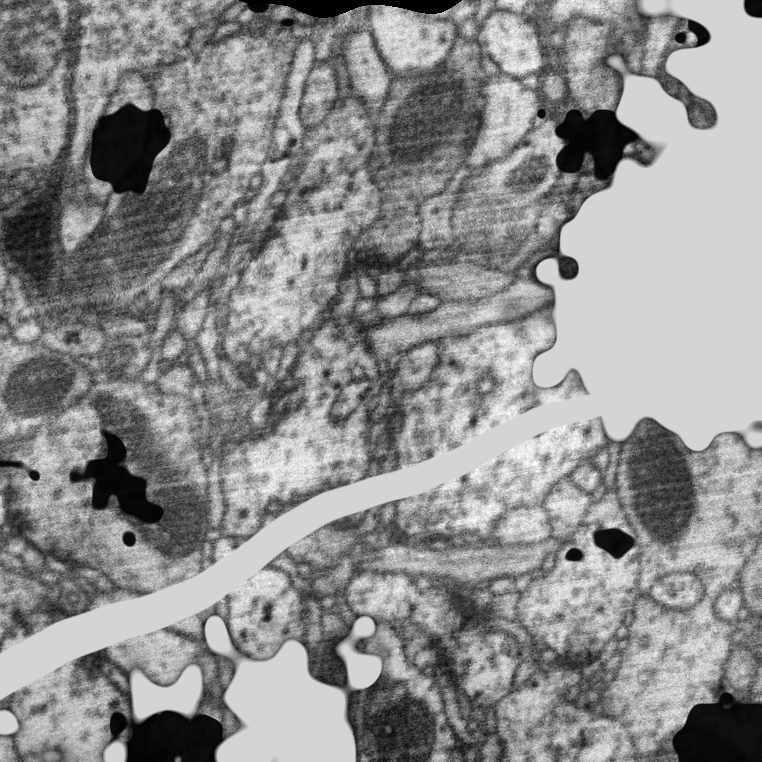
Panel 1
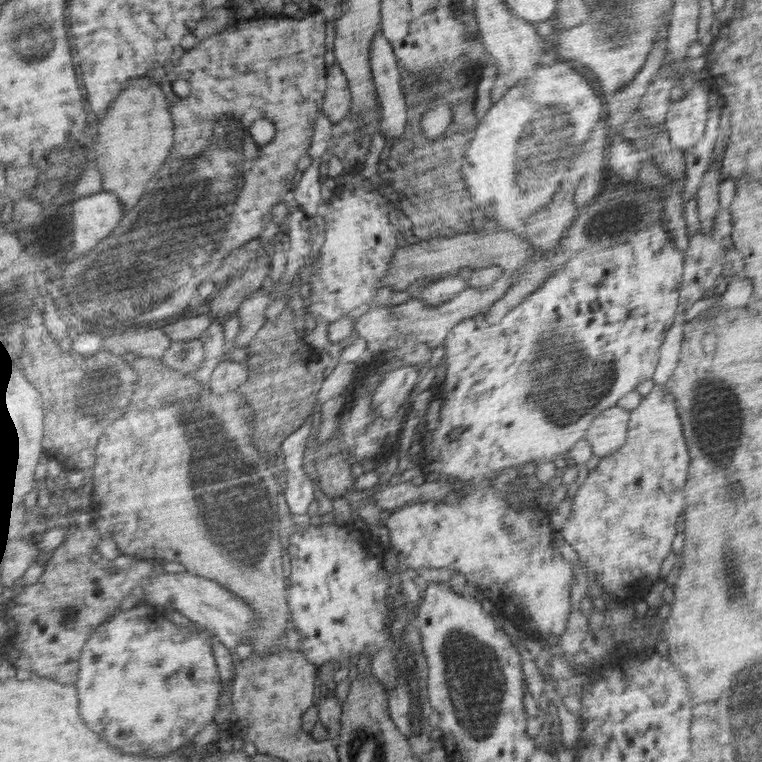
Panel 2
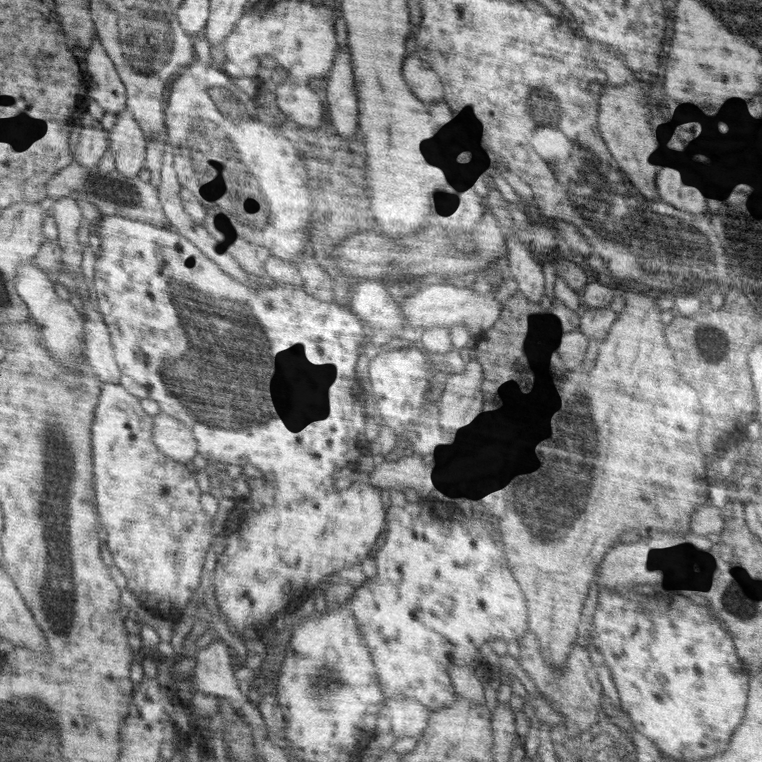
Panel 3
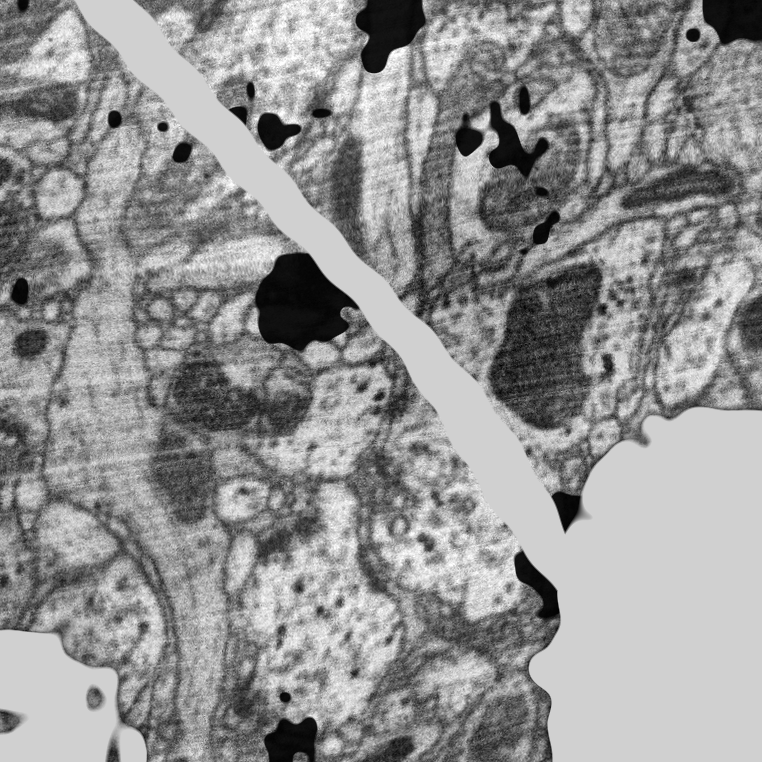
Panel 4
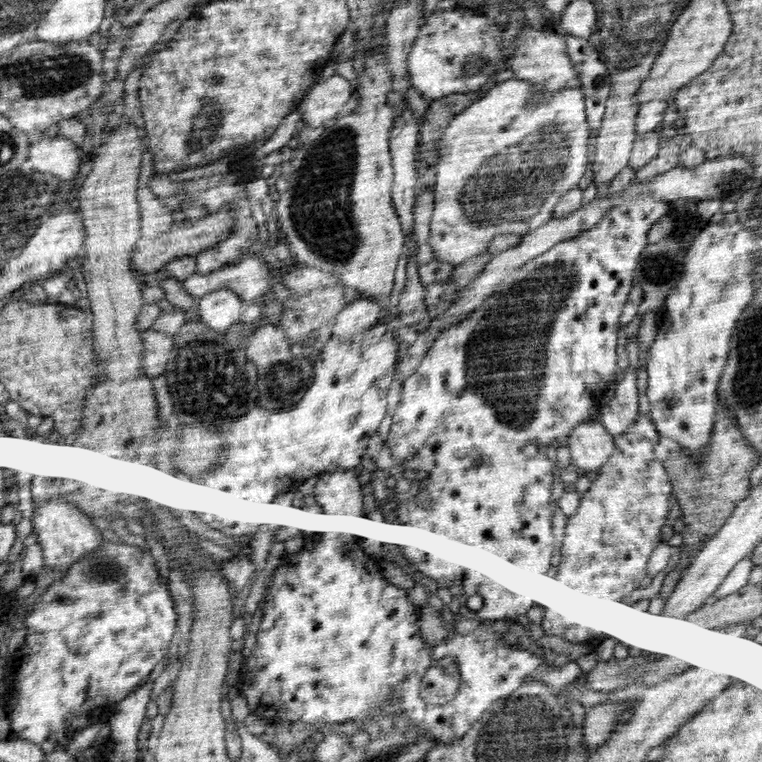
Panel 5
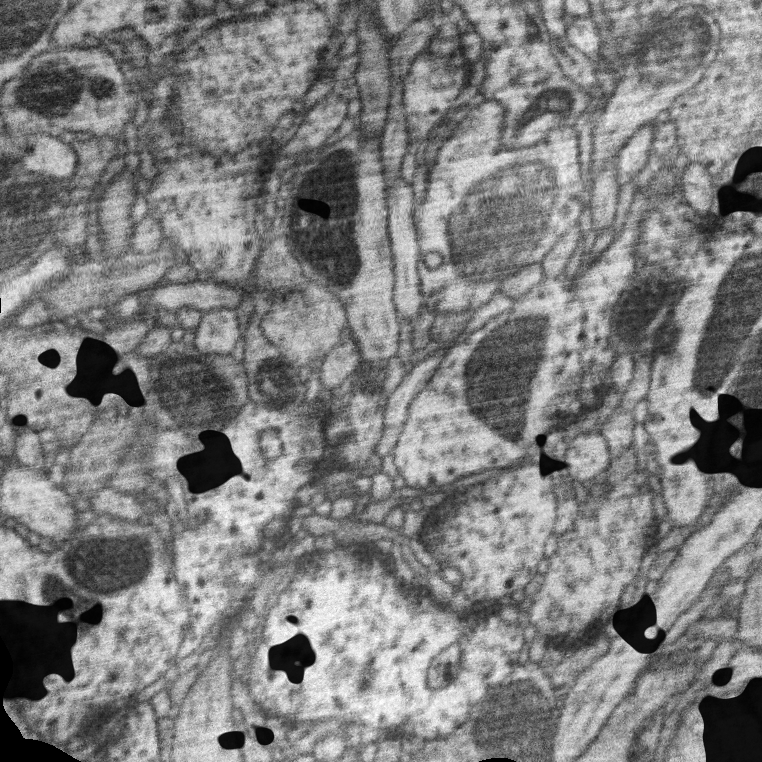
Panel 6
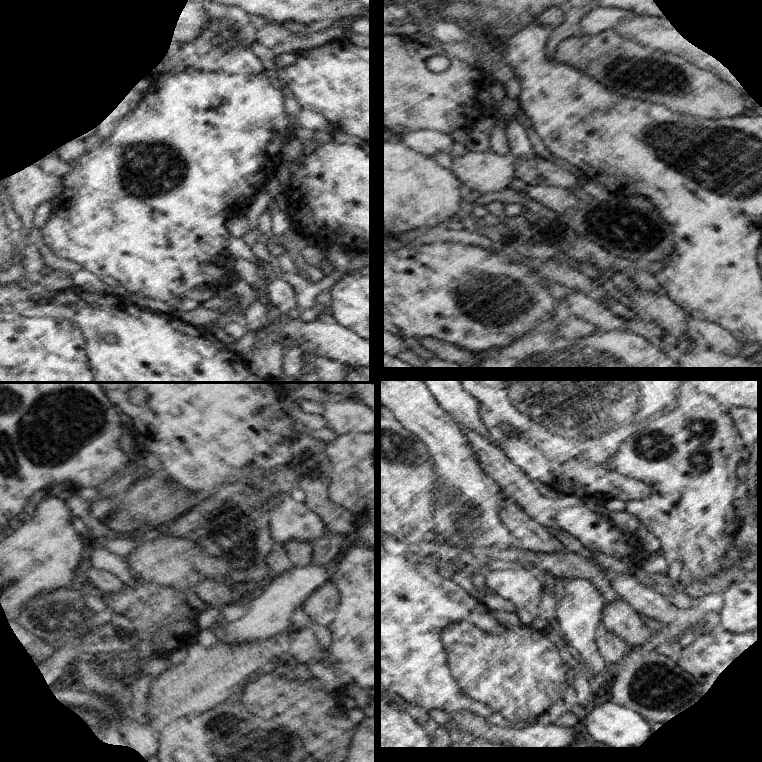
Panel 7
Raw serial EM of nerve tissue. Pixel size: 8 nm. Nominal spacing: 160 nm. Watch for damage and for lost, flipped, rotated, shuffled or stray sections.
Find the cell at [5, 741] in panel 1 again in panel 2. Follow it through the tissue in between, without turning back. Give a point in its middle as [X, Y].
[23, 730]

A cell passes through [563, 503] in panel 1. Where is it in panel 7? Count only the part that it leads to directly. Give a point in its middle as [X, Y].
[489, 173]

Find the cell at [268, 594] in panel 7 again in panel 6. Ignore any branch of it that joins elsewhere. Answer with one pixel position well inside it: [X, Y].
[197, 295]

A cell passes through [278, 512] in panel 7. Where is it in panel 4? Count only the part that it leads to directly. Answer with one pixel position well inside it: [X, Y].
[225, 328]

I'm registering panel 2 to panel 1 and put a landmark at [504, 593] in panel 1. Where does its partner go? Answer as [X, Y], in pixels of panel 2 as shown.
[549, 514]

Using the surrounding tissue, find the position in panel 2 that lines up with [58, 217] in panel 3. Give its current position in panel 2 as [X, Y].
[718, 217]

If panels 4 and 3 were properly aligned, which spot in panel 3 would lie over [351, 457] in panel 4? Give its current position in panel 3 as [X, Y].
[397, 443]

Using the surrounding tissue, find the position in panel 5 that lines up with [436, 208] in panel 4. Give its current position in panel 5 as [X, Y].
[425, 191]

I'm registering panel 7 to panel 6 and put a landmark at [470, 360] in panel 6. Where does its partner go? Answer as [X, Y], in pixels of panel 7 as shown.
[474, 323]

